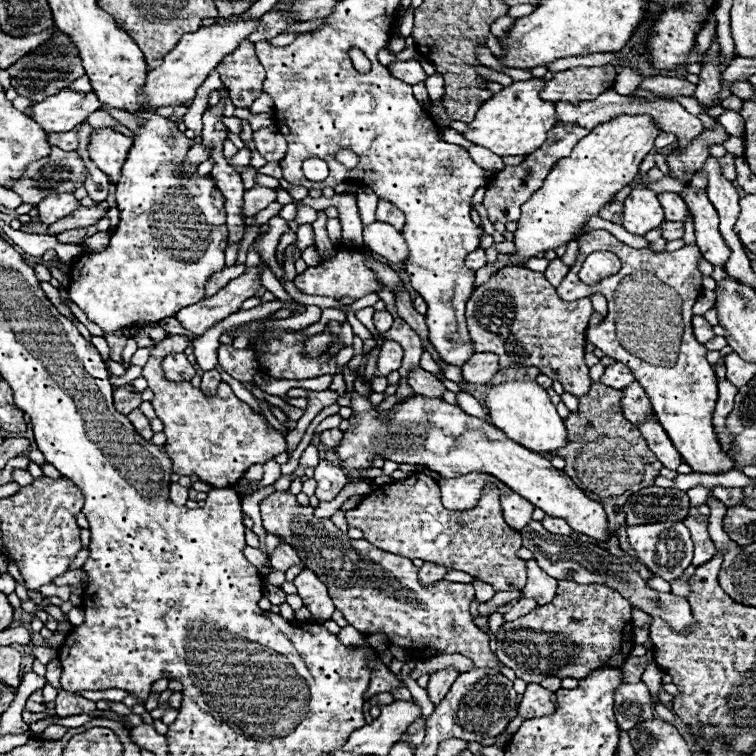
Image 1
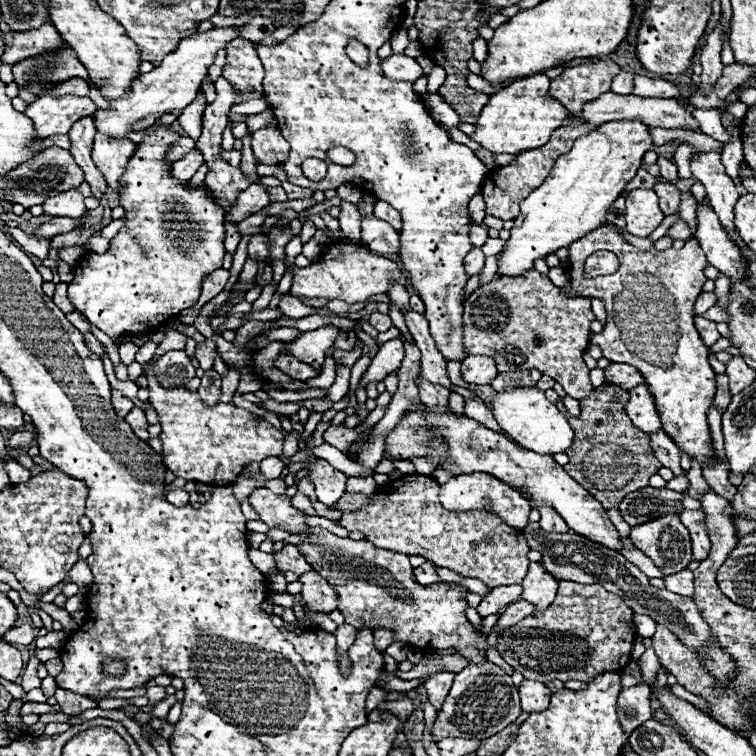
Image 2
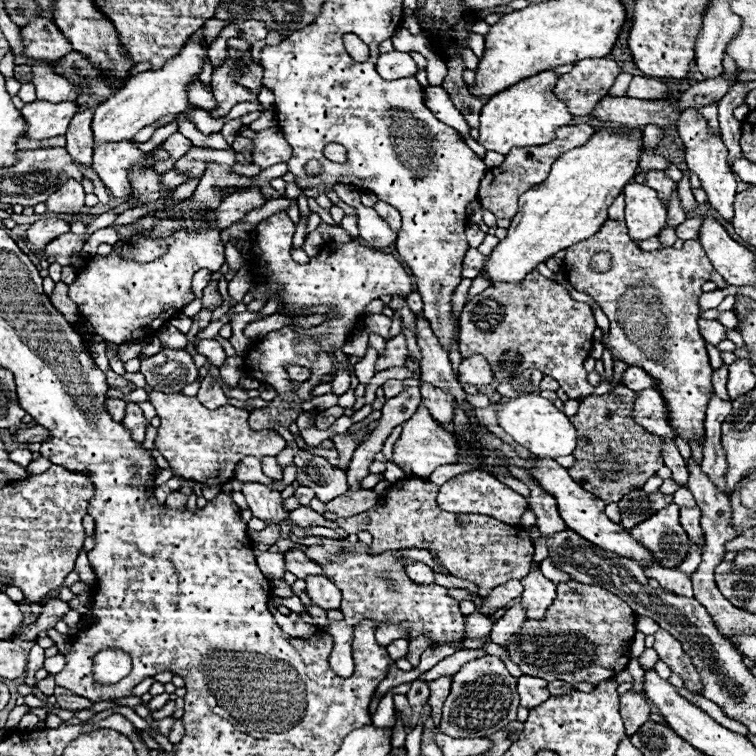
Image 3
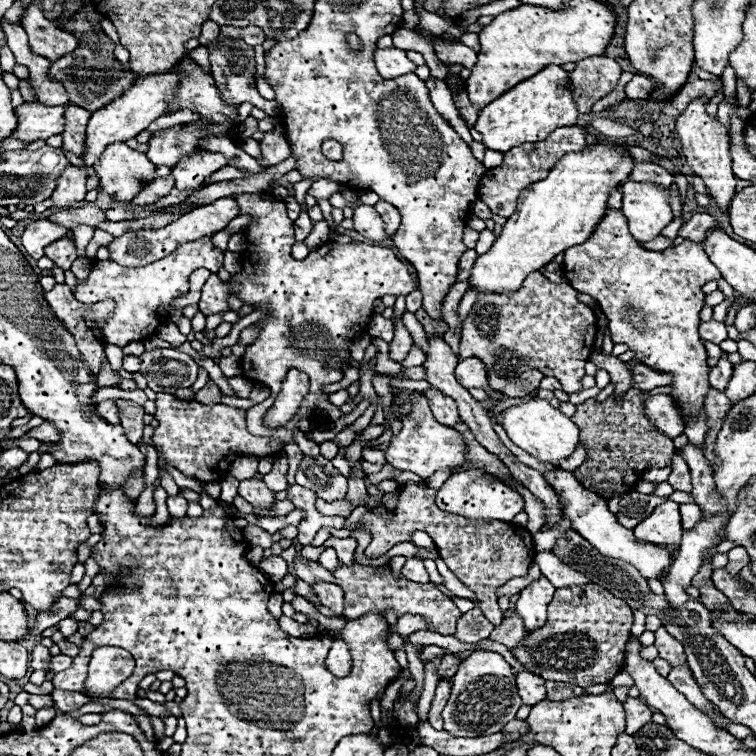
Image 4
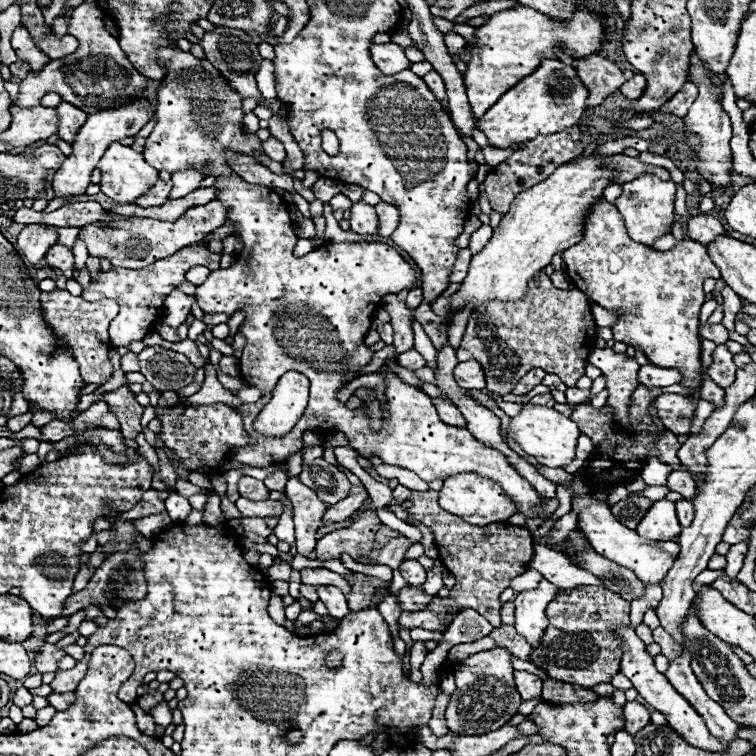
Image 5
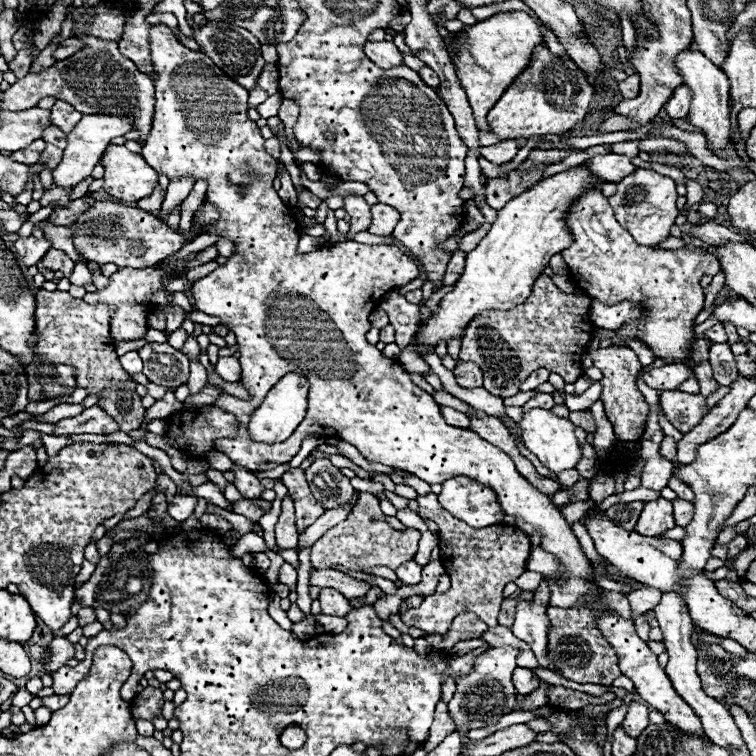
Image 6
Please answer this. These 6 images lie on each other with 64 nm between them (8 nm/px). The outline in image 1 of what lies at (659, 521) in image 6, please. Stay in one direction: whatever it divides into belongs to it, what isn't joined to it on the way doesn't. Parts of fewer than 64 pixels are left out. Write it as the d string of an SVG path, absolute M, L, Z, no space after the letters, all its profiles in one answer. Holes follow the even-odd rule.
M656 522L656 524L640 524L628 526L628 542L640 556L640 560L664 580L672 582L674 578L682 576L684 570L692 564L692 540L690 532L684 522Z

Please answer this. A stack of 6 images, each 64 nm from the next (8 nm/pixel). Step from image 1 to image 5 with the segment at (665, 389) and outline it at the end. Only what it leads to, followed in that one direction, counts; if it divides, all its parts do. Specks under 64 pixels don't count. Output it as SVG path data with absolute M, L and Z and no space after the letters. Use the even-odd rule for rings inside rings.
M600 198L598 202L594 202L594 204L590 206L590 212L586 214L582 240L580 240L578 244L574 244L572 248L564 250L564 252L562 252L562 258L564 258L564 264L566 264L568 274L574 276L572 282L574 282L574 286L576 286L578 290L582 290L586 296L590 296L596 304L602 304L604 308L626 308L626 312L622 314L622 320L618 320L618 324L614 324L614 328L612 328L614 340L616 340L616 342L626 342L626 344L630 344L630 346L634 346L634 348L640 348L640 350L648 356L648 360L650 360L652 364L662 364L664 368L682 368L682 376L684 376L684 378L682 378L682 384L688 386L688 388L694 388L696 394L692 394L692 396L698 396L698 390L700 390L700 384L702 384L702 378L700 378L700 368L702 368L702 364L700 364L700 338L698 338L698 326L700 326L700 322L698 322L698 314L700 314L702 304L706 302L706 294L704 294L704 290L702 290L702 282L704 282L706 278L720 278L720 270L718 270L718 266L714 266L714 262L710 260L706 246L700 244L700 242L694 242L694 240L680 240L672 250L666 250L666 252L660 252L660 250L654 250L654 248L646 248L644 244L638 244L638 242L630 240L630 236L628 236L628 232L626 232L626 226L622 224L622 218L618 216L618 210L614 210L610 202L606 202L604 198Z

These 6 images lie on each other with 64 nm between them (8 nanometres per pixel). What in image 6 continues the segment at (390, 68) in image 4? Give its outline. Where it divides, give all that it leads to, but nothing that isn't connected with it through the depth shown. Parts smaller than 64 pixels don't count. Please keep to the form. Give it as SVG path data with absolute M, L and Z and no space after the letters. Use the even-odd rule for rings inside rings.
M390 40L366 42L364 44L364 54L374 64L378 64L380 68L394 68L394 66L400 66L402 64L402 52Z

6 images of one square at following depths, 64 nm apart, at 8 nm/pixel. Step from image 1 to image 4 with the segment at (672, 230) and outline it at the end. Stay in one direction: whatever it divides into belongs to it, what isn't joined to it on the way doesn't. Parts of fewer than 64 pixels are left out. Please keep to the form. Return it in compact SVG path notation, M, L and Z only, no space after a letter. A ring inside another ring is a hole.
M702 212L702 214L694 214L688 222L684 222L682 228L678 230L678 236L694 240L694 242L704 242L706 234L716 228L718 228L718 220L714 216Z

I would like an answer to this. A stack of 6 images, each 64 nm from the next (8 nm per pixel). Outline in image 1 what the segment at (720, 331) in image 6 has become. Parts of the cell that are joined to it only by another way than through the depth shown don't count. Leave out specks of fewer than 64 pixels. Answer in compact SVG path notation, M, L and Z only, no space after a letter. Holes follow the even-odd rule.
M694 316L694 318L692 318L692 326L694 326L696 338L698 338L702 344L706 344L708 340L712 340L712 338L716 336L714 330L712 330L712 326L710 326L710 322L706 322L702 316Z

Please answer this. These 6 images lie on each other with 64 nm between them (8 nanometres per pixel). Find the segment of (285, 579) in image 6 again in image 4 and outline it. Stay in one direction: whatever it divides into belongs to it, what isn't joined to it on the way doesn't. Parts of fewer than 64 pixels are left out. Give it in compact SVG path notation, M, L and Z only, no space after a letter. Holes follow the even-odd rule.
M270 556L268 560L262 560L258 564L258 568L272 580L272 582L278 582L282 580L286 574L288 574L288 564L282 556Z

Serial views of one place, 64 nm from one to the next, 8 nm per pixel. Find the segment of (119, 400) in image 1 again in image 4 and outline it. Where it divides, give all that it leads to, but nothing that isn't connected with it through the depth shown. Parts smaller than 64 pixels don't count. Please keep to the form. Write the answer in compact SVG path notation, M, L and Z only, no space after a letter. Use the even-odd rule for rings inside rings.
M104 400L104 402L96 404L96 416L104 418L108 424L118 424L118 410L112 400Z

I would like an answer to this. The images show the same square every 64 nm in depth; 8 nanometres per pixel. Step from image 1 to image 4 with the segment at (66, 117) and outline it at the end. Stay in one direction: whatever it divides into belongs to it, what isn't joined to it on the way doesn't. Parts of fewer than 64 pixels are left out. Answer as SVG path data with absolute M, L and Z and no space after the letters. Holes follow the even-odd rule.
M24 102L22 106L14 108L18 126L12 132L12 138L22 142L34 142L34 140L46 140L54 134L62 132L62 106L44 106L40 102Z

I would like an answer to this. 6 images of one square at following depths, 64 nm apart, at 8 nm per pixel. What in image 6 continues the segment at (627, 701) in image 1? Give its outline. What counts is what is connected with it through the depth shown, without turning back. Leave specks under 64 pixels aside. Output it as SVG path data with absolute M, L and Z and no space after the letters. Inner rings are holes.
M632 702L630 708L628 708L628 714L622 722L622 728L626 730L626 734L632 736L632 738L638 738L648 724L650 724L648 722L648 708L644 704Z

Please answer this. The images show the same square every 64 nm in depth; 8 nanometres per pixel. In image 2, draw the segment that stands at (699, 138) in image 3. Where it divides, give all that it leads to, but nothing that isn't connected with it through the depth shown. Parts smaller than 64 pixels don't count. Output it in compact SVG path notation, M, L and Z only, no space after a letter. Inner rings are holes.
M698 152L690 160L692 174L698 182L704 184L708 192L708 204L714 208L718 214L724 230L728 236L734 240L734 204L738 200L736 184L734 180L726 174L722 162L722 152Z

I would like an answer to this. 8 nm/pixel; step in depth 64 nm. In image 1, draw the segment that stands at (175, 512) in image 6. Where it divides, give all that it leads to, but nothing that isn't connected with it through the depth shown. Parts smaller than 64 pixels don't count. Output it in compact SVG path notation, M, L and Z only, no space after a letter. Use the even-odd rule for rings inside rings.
M172 482L172 484L170 484L170 500L172 500L174 504L178 504L178 506L184 506L186 500L188 500L188 488Z

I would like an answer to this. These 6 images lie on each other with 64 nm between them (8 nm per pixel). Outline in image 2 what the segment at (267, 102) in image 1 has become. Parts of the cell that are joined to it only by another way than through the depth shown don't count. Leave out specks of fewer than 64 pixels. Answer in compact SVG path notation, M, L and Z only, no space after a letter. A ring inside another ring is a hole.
M258 98L258 100L248 100L248 102L242 102L242 104L236 104L232 108L234 114L260 114L264 112L268 106L264 102L264 98Z

